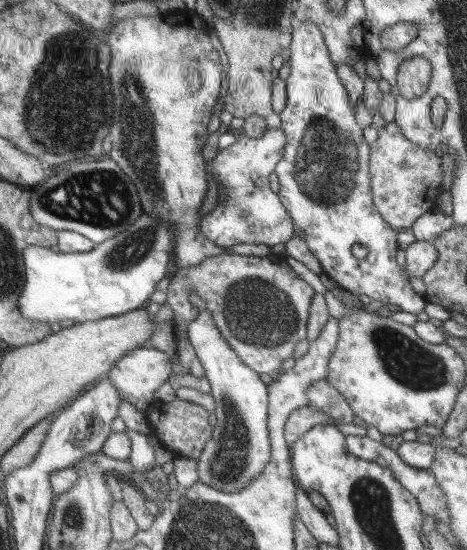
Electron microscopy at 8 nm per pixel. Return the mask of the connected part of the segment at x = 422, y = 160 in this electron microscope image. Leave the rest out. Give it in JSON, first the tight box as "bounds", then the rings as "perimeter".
{"bounds":[369,122,443,232],"perimeter":[[[385,122],[385,126],[379,128],[377,140],[371,142],[369,148],[369,176],[377,214],[397,232],[409,230],[419,216],[439,204],[439,196],[443,194],[441,158],[437,158],[431,150],[421,150],[409,142],[395,122]]]}

